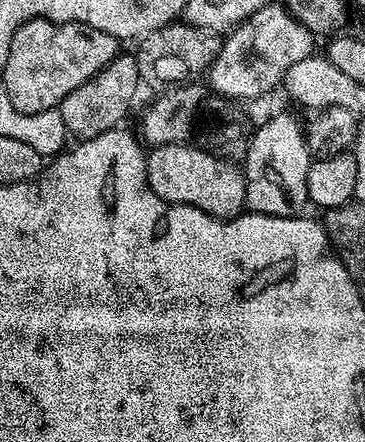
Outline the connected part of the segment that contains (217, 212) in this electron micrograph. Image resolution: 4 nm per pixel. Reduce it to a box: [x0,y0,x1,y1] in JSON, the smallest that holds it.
[145,143,246,219]

